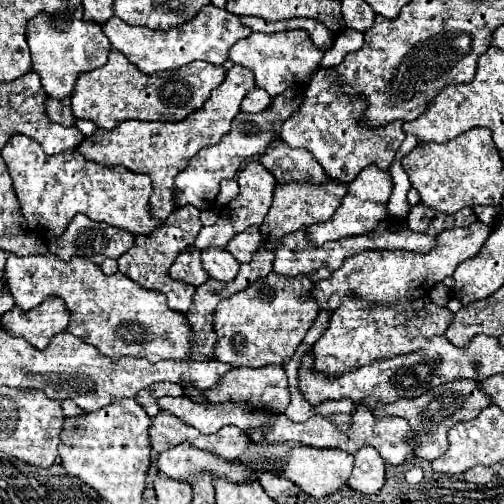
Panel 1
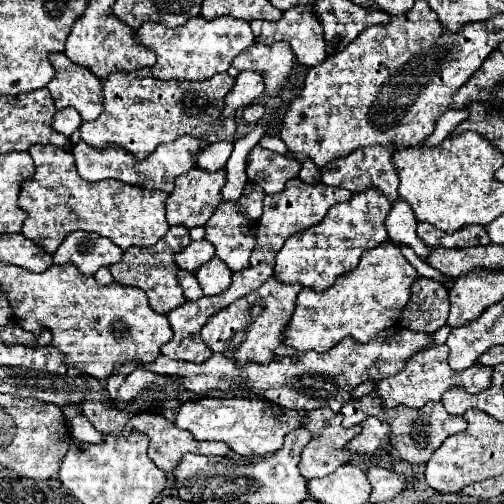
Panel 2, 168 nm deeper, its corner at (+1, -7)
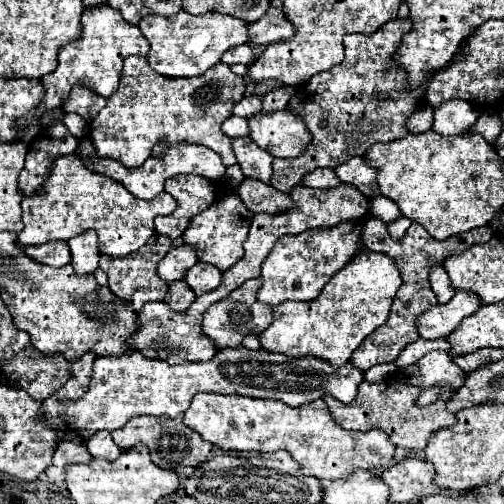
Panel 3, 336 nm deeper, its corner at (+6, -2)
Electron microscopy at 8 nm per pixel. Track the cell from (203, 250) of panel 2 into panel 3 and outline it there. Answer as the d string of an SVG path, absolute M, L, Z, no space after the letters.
M184 243L166 253L166 257L158 263L158 275L162 275L162 279L166 279L168 283L172 283L174 279L184 279L186 271L198 261L200 259L196 255L196 249Z

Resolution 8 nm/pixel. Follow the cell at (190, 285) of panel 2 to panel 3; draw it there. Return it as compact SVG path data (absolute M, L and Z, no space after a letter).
M178 279L178 281L172 281L170 283L170 295L166 295L166 303L174 309L174 311L186 311L192 301L196 299L194 291L190 287L186 287L188 283L184 279Z

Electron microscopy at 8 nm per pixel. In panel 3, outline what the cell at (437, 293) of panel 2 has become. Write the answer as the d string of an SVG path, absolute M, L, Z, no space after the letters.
M370 217L366 221L366 231L362 235L362 243L364 243L366 249L386 253L388 257L392 257L396 261L396 265L400 269L400 275L402 275L402 285L400 285L400 289L398 289L398 293L394 297L390 319L382 327L378 327L374 333L370 333L370 337L364 339L362 345L350 357L354 367L358 367L360 371L368 371L370 367L374 367L378 363L394 361L406 345L418 341L420 335L416 331L416 319L426 311L426 307L438 305L438 299L436 299L434 291L430 289L428 267L432 263L442 263L446 257L450 257L454 253L460 253L460 251L464 251L470 245L486 243L486 241L490 241L492 235L494 235L494 231L488 225L484 225L484 227L478 227L474 231L466 231L466 233L454 235L454 237L450 237L446 241L438 241L438 239L430 237L428 231L424 231L424 227L420 223L412 223L408 227L404 239L398 243L391 238L385 223L380 221L380 219L376 219L376 217Z

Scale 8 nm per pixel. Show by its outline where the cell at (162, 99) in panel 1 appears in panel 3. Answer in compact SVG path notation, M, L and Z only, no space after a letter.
M128 57L120 75L120 87L90 123L90 139L96 155L110 157L126 167L140 167L158 141L168 145L198 143L216 151L222 163L230 167L236 163L236 157L232 139L222 135L222 123L244 97L244 89L244 77L234 75L226 63L218 63L218 67L194 79L166 79L148 65L146 57Z

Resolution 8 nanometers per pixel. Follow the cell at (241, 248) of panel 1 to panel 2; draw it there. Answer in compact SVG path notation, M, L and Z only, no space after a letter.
M221 202L217 206L217 210L213 212L213 216L205 224L205 240L215 246L215 256L221 262L225 262L231 272L239 272L239 270L247 268L249 266L249 256L253 252L257 224L251 224L251 222L241 224L241 220L245 220L245 218L247 216L243 216L243 212L239 212L237 202Z

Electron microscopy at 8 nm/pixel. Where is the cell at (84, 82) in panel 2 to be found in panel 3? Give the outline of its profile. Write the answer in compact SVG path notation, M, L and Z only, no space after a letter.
M74 85L72 91L68 93L68 97L64 99L62 109L66 113L76 113L90 123L90 119L94 119L94 115L98 115L98 111L104 105L106 105L106 97L98 95L96 91L88 89L84 85Z

